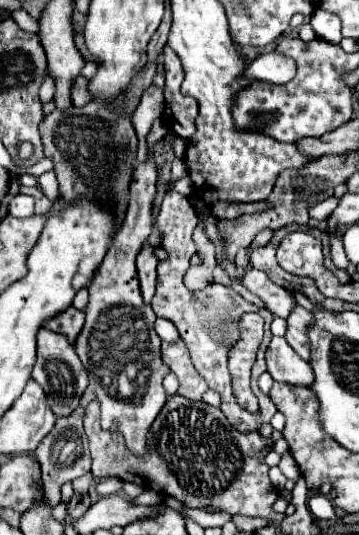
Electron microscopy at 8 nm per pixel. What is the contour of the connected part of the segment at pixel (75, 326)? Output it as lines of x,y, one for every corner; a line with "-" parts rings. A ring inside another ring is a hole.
68,306
64,312
60,312
54,318
44,322
44,328
60,332
60,334
66,334
70,344
74,344
74,340
80,334
82,326
84,326
84,312
76,310
74,306

